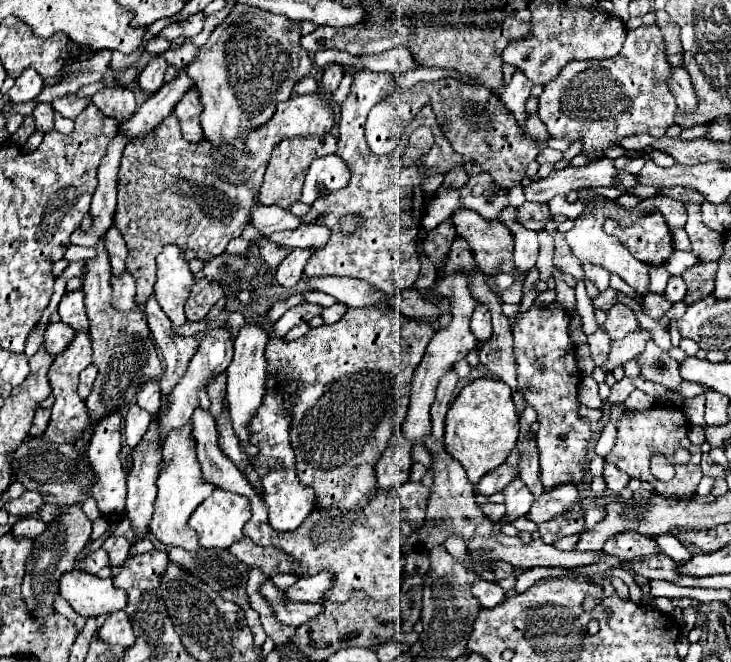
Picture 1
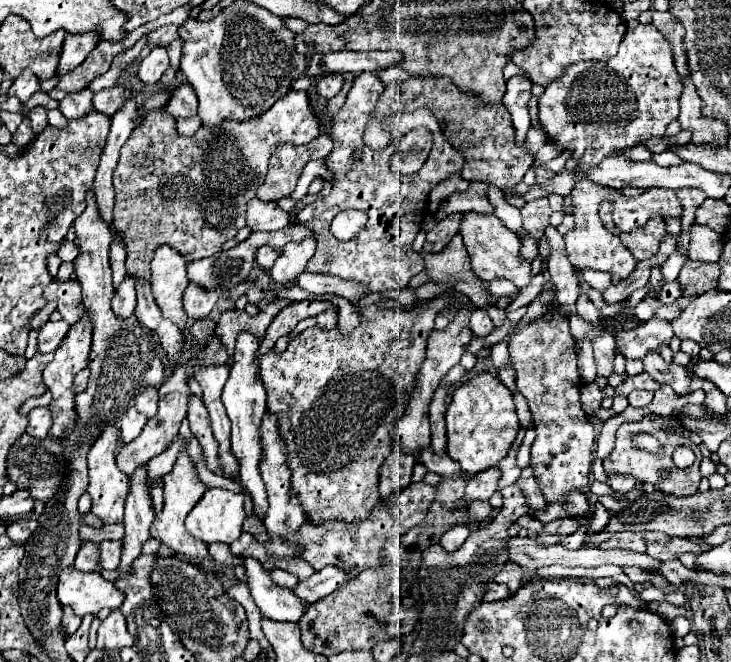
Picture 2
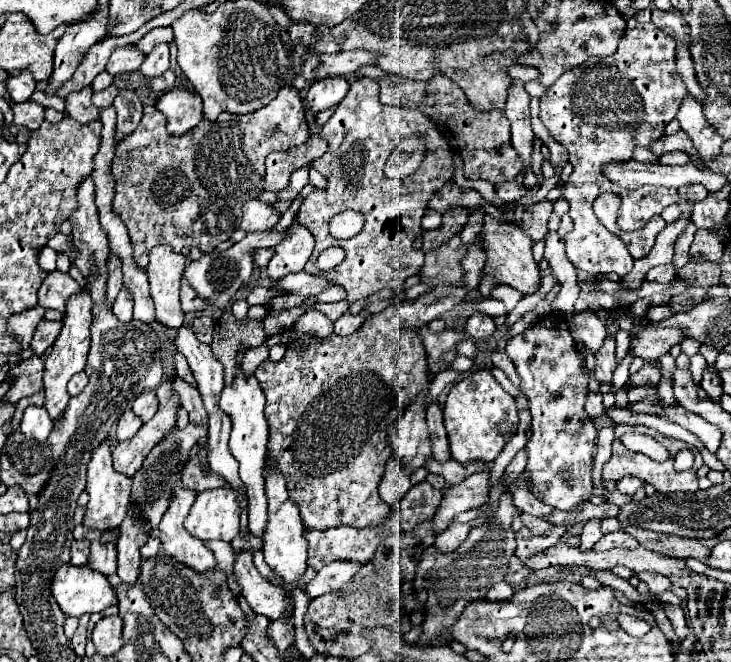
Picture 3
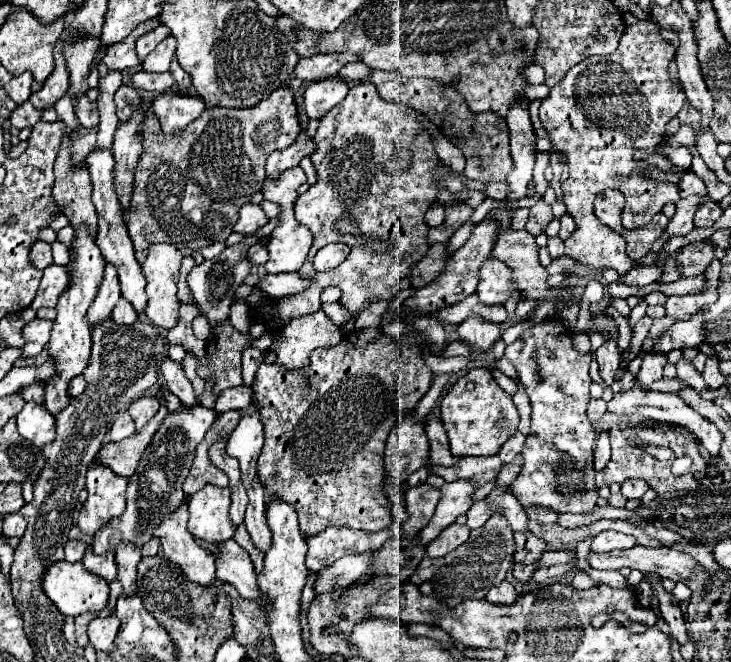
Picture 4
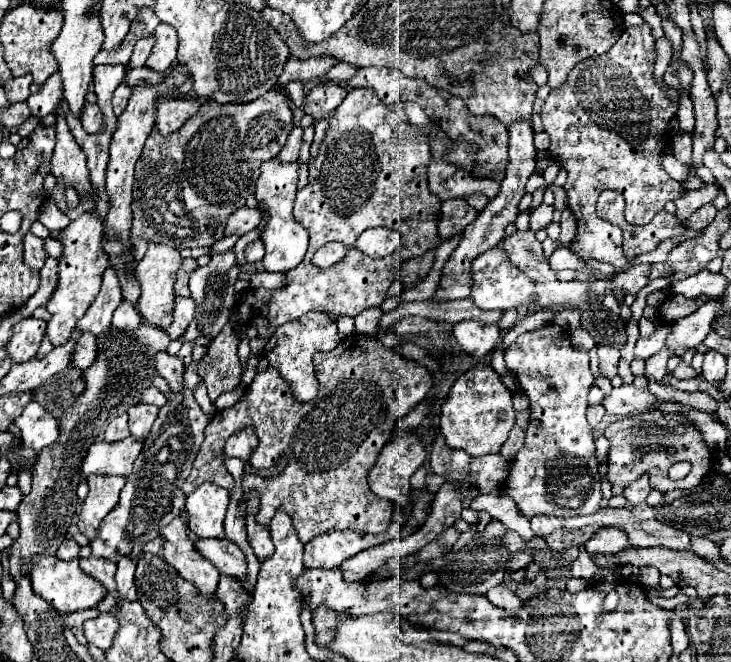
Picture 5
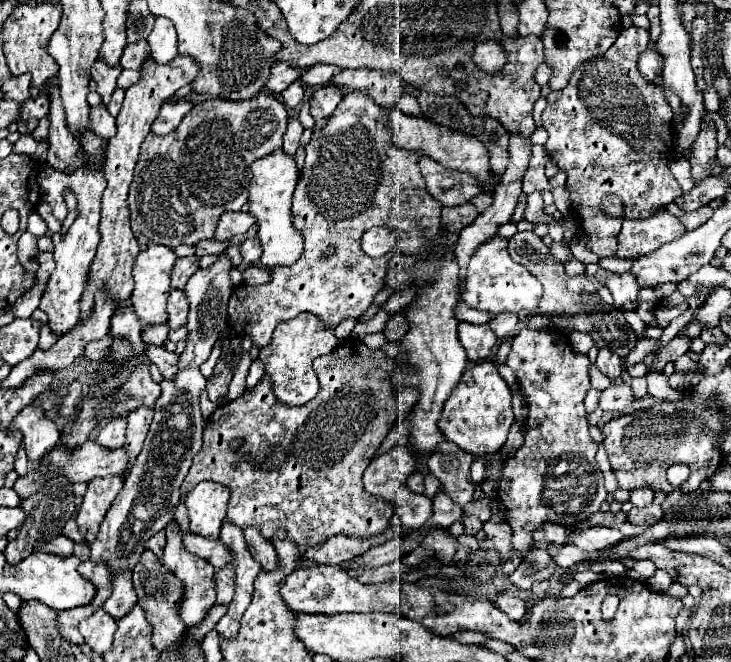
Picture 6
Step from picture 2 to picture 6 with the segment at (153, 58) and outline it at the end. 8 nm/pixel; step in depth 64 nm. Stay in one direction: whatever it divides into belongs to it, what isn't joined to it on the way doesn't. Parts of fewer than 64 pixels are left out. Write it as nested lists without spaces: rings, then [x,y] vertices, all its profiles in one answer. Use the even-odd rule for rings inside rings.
[[[156,16],[154,30],[148,36],[148,44],[152,48],[152,58],[156,62],[162,62],[162,64],[170,62],[178,52],[176,50],[178,40],[176,40],[176,30],[174,30],[172,20],[164,16]]]

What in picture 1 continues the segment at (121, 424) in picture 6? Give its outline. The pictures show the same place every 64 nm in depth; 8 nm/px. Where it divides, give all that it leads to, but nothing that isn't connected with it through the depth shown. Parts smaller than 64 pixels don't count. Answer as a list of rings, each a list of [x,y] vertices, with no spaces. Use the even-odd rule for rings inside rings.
[[[132,404],[126,418],[124,418],[124,438],[128,446],[136,446],[140,442],[140,436],[148,430],[148,424],[152,422],[152,416],[142,410],[140,406]]]

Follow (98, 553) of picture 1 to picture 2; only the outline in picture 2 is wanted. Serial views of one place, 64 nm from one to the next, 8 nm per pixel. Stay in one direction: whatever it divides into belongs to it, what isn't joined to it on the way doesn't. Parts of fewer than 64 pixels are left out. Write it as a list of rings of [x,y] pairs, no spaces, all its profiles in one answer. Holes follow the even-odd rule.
[[[82,542],[80,552],[76,554],[74,566],[84,572],[96,570],[98,568],[98,544],[96,542]]]

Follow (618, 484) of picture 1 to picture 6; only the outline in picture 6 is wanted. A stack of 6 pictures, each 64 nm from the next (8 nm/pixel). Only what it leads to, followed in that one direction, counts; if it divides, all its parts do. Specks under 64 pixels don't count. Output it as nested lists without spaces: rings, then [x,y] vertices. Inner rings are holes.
[[[636,488],[630,492],[630,502],[638,508],[650,506],[654,502],[654,492],[650,488]]]

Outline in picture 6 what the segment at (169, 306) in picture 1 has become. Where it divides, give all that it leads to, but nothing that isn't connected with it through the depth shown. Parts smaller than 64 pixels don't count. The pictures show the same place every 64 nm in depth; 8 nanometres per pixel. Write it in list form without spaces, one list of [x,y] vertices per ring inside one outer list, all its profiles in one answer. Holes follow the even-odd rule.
[[[148,244],[146,250],[142,250],[136,260],[134,260],[134,292],[132,292],[132,308],[136,312],[136,316],[144,322],[144,324],[164,324],[168,320],[166,314],[166,296],[170,292],[170,270],[174,266],[174,252],[168,246],[160,246],[160,244]]]

